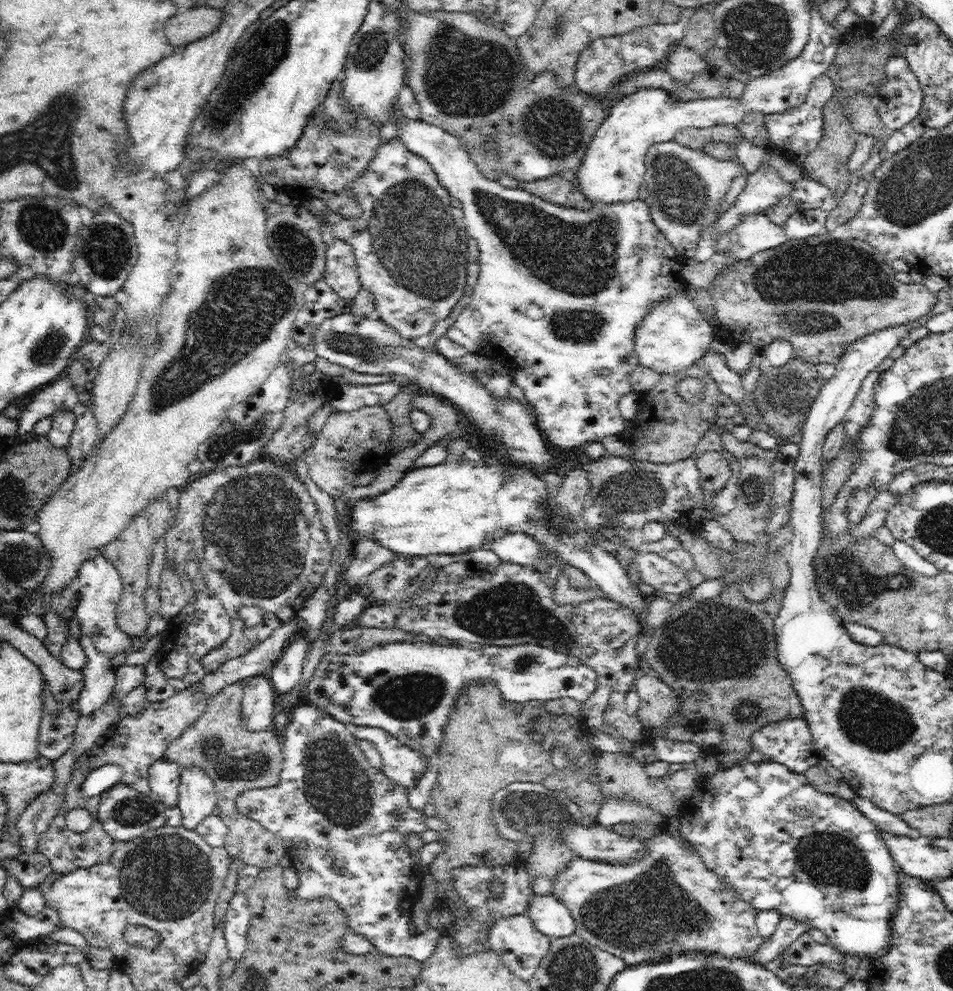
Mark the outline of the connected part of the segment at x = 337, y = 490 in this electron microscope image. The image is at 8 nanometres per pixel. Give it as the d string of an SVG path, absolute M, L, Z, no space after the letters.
M364 406L350 412L333 411L305 456L310 478L332 498L354 487L356 476L368 469L377 472L392 455L393 425L384 407Z

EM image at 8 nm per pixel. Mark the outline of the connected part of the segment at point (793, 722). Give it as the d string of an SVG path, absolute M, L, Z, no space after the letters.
M784 718L768 723L752 735L751 743L754 750L759 750L767 756L768 761L780 762L797 773L804 773L807 768L818 765L821 757L804 718Z

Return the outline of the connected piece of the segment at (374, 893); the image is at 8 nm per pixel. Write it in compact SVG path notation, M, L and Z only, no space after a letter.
M314 704L294 706L285 729L278 784L238 794L236 809L274 833L285 845L299 880L298 888L290 892L290 897L298 901L332 899L342 908L353 932L364 936L381 955L408 956L420 963L426 961L434 953L442 934L432 928L423 934L413 931L411 917L420 898L423 873L412 861L404 837L410 832L427 830L424 813L411 808L407 790L374 768L360 750L357 736L325 710Z

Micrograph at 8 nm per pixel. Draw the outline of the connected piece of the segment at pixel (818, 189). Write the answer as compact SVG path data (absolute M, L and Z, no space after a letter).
M804 176L797 180L789 196L799 210L820 208L830 212L839 203L839 198L827 186Z

